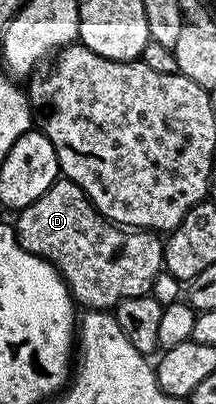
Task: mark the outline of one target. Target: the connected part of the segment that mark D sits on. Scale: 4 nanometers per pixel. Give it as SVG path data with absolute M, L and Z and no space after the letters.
M67 177L57 181L31 205L25 205L17 214L16 232L19 243L27 251L42 257L57 269L70 288L70 296L83 310L110 311L124 299L147 296L156 283L156 275L164 265L164 241L159 234L149 229L127 229L109 221L86 198L86 192Z

